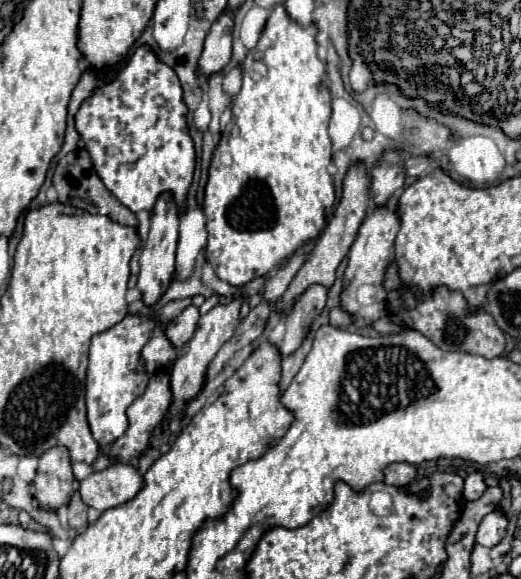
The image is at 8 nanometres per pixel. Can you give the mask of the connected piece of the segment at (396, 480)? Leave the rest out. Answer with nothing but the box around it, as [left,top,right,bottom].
[384,464,416,486]

